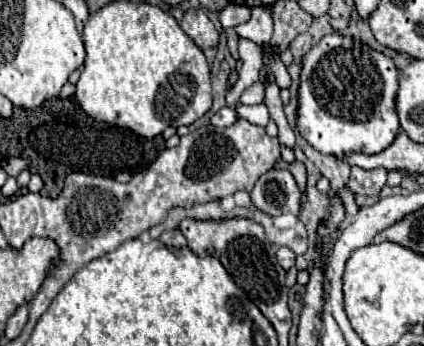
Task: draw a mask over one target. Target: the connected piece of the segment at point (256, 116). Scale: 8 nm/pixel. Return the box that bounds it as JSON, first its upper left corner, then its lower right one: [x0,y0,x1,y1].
[234,103,270,127]

